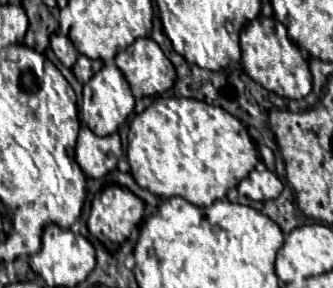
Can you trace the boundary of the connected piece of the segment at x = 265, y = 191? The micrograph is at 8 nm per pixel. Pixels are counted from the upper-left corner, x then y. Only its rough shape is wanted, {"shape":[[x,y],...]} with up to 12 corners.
{"shape":[[253,170],[241,196],[273,200],[283,184],[271,170]]}

